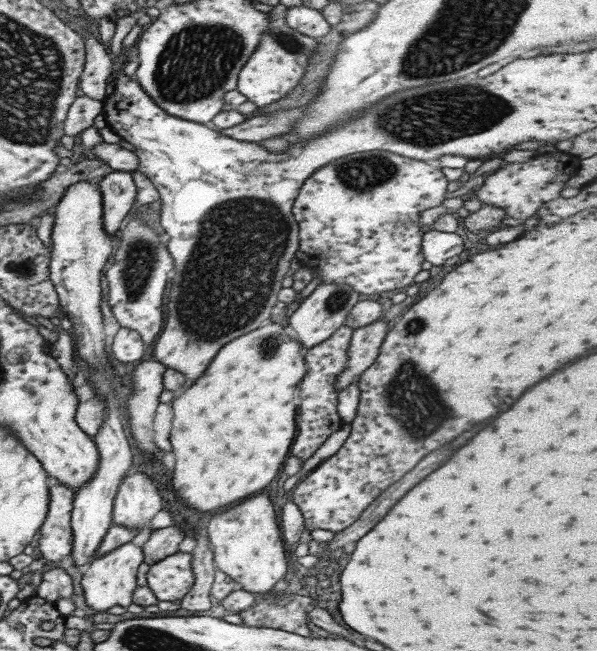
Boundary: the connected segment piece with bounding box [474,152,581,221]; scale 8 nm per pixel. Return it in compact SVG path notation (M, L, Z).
M556 152L548 156L537 156L522 163L508 163L493 171L474 194L481 203L502 208L512 218L526 220L534 216L546 202L561 196L562 189L579 167L580 161L579 157L569 152Z

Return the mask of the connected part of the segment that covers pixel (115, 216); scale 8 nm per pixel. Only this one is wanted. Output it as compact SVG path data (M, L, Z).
M112 171L98 183L102 193L104 230L108 235L118 235L122 220L126 218L136 198L133 175Z

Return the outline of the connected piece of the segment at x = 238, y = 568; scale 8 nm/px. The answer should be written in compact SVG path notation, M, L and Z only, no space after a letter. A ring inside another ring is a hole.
M266 494L246 498L244 502L214 514L208 522L208 538L213 548L215 568L242 584L242 589L258 599L283 584L288 572L281 530L276 520L274 505Z

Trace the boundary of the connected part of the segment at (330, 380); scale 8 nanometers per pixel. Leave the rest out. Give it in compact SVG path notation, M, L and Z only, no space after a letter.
M349 326L337 328L330 338L320 344L314 345L314 348L307 349L304 356L308 364L308 372L300 384L300 410L298 410L298 432L292 444L294 456L308 460L310 456L318 450L319 446L336 430L342 428L344 422L338 414L338 390L336 390L336 377L344 371L346 361L348 361L348 347L352 338L353 329Z

